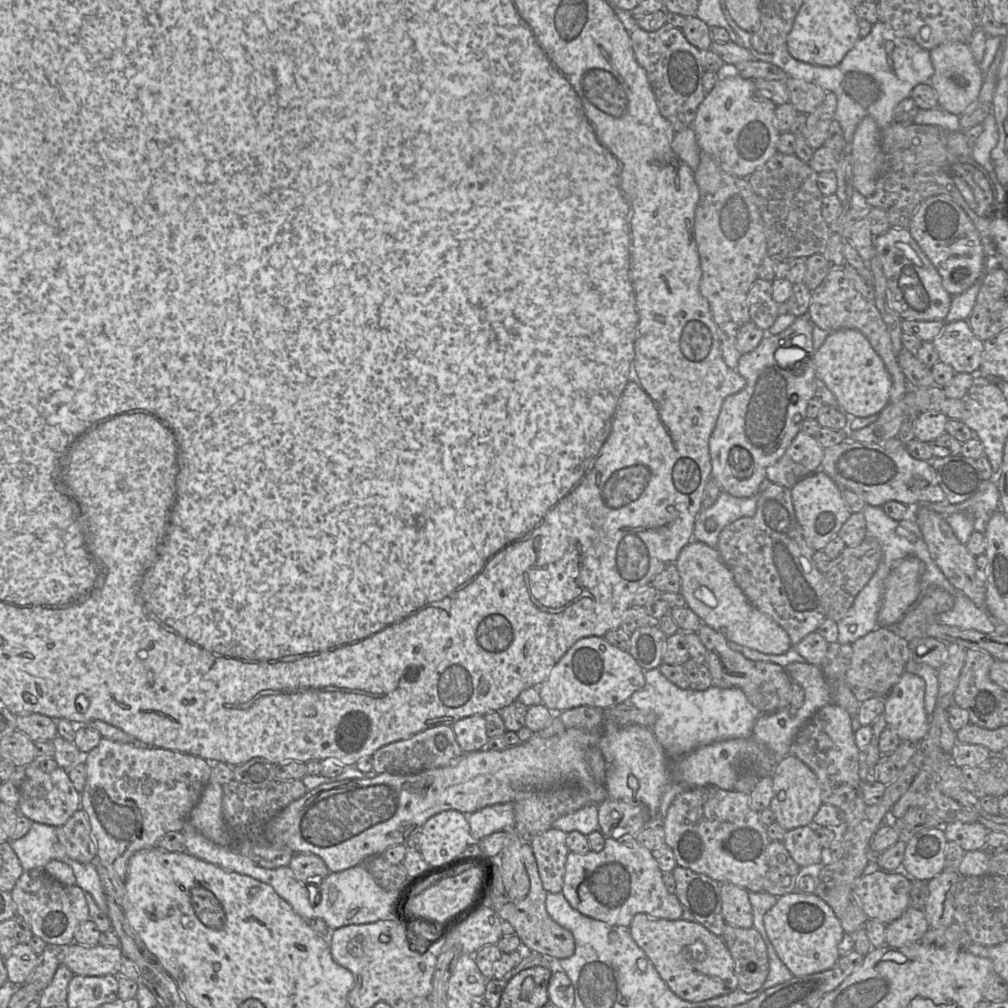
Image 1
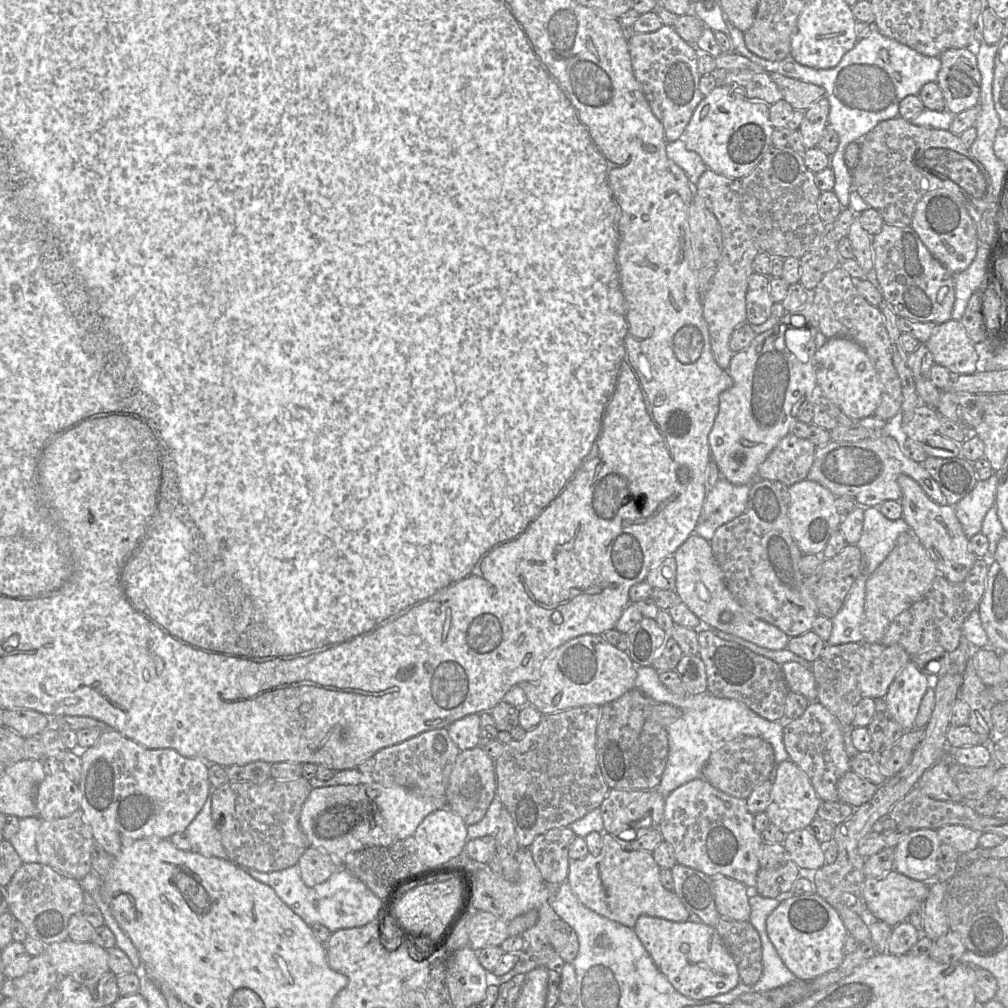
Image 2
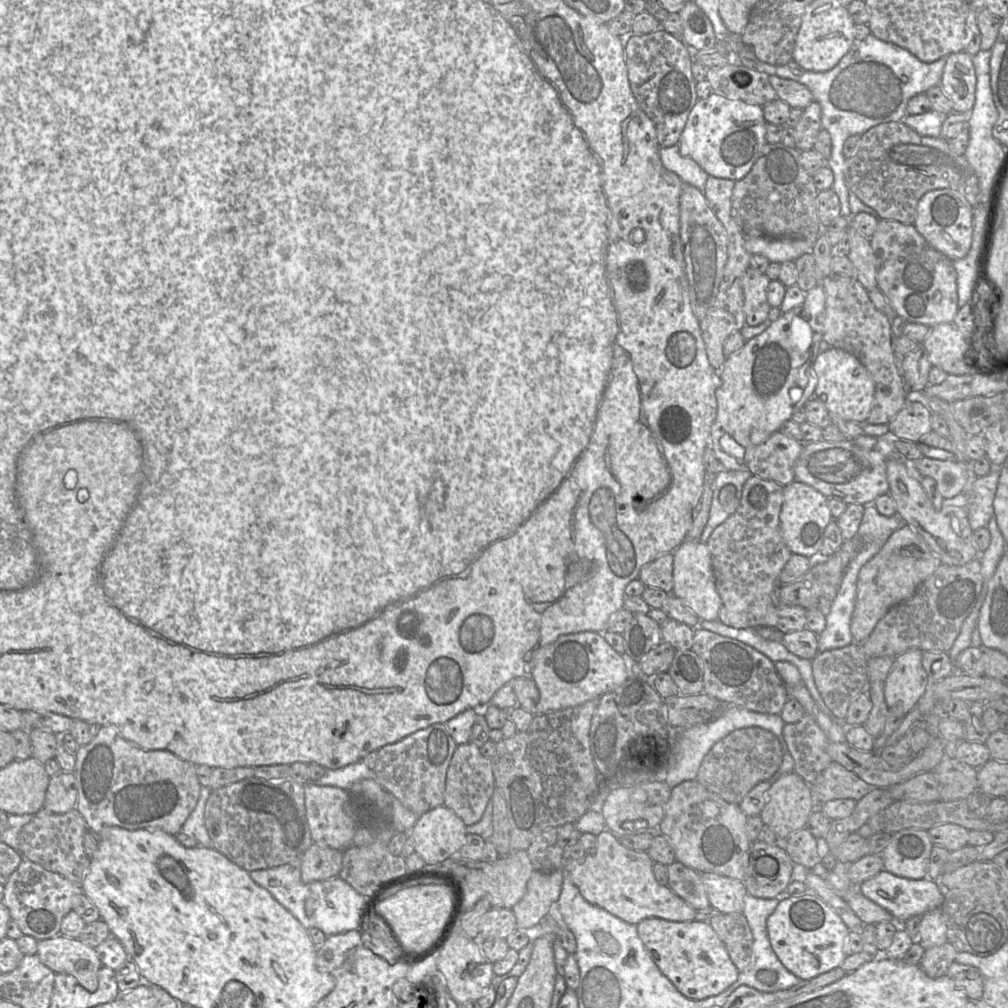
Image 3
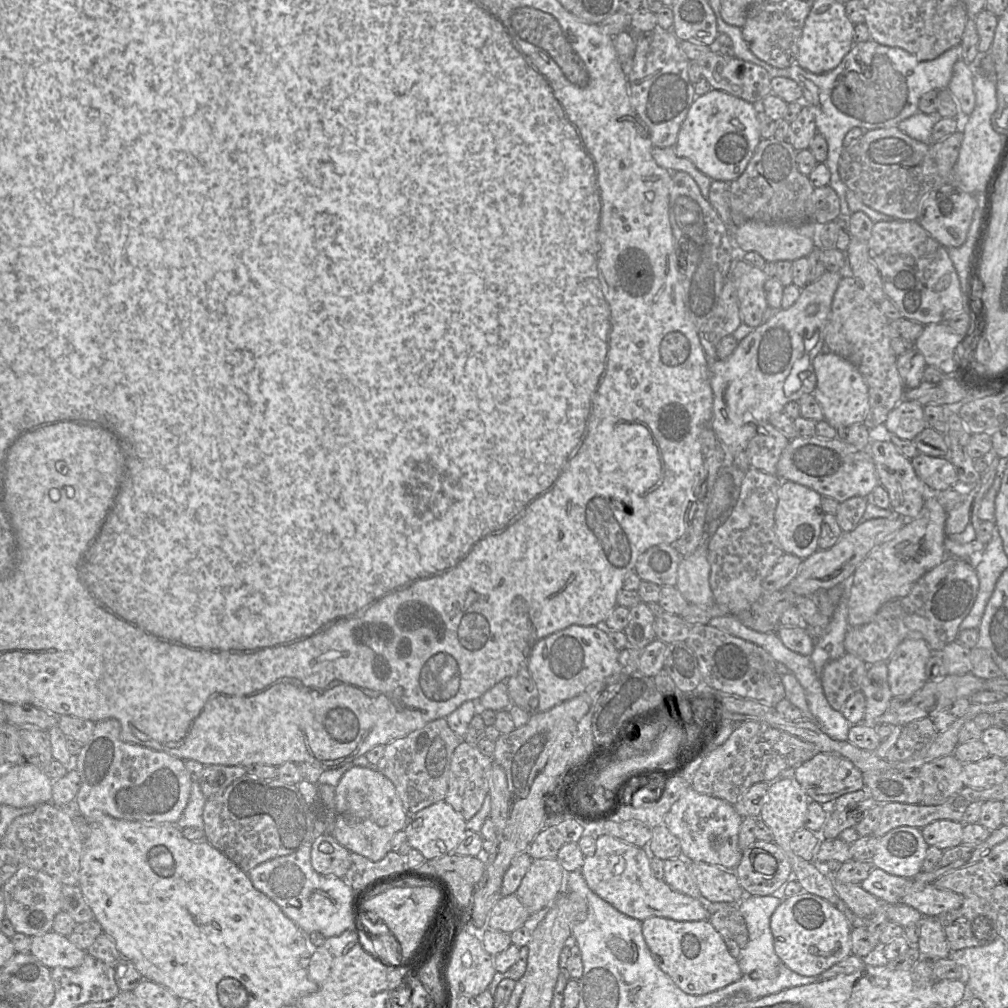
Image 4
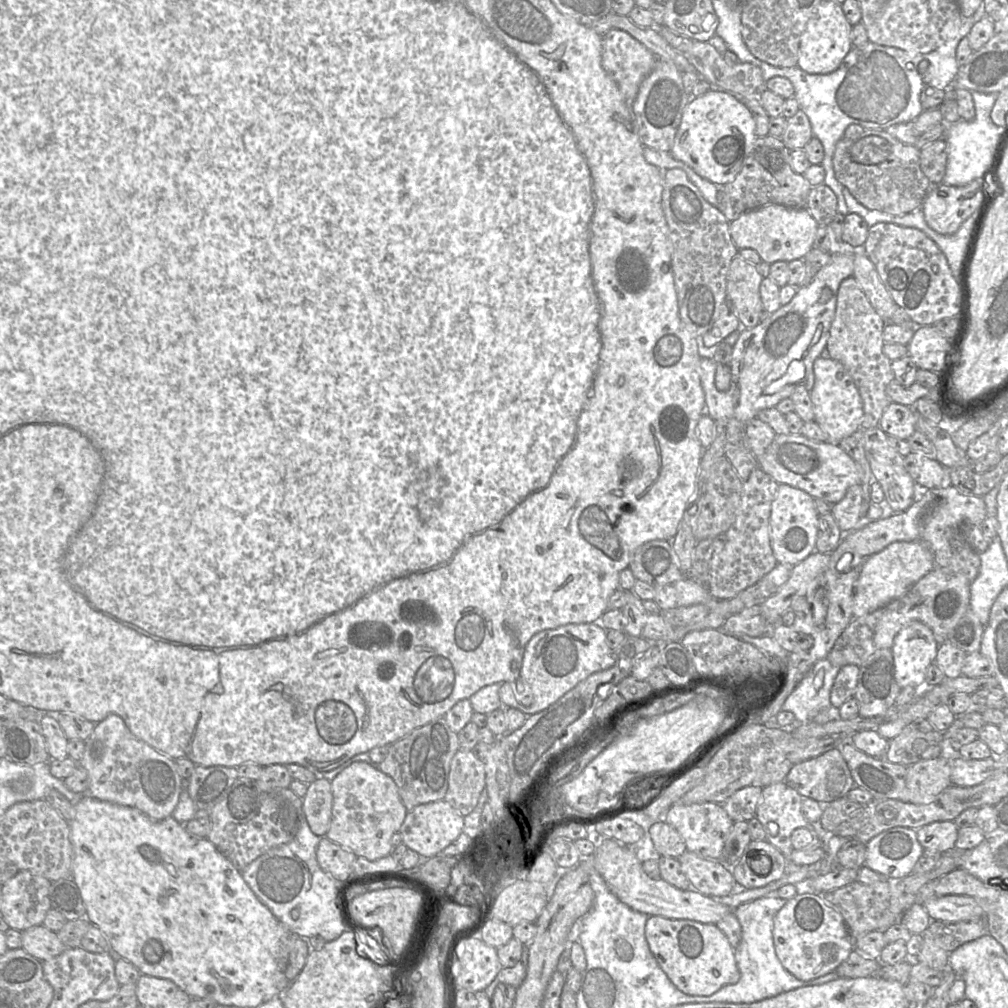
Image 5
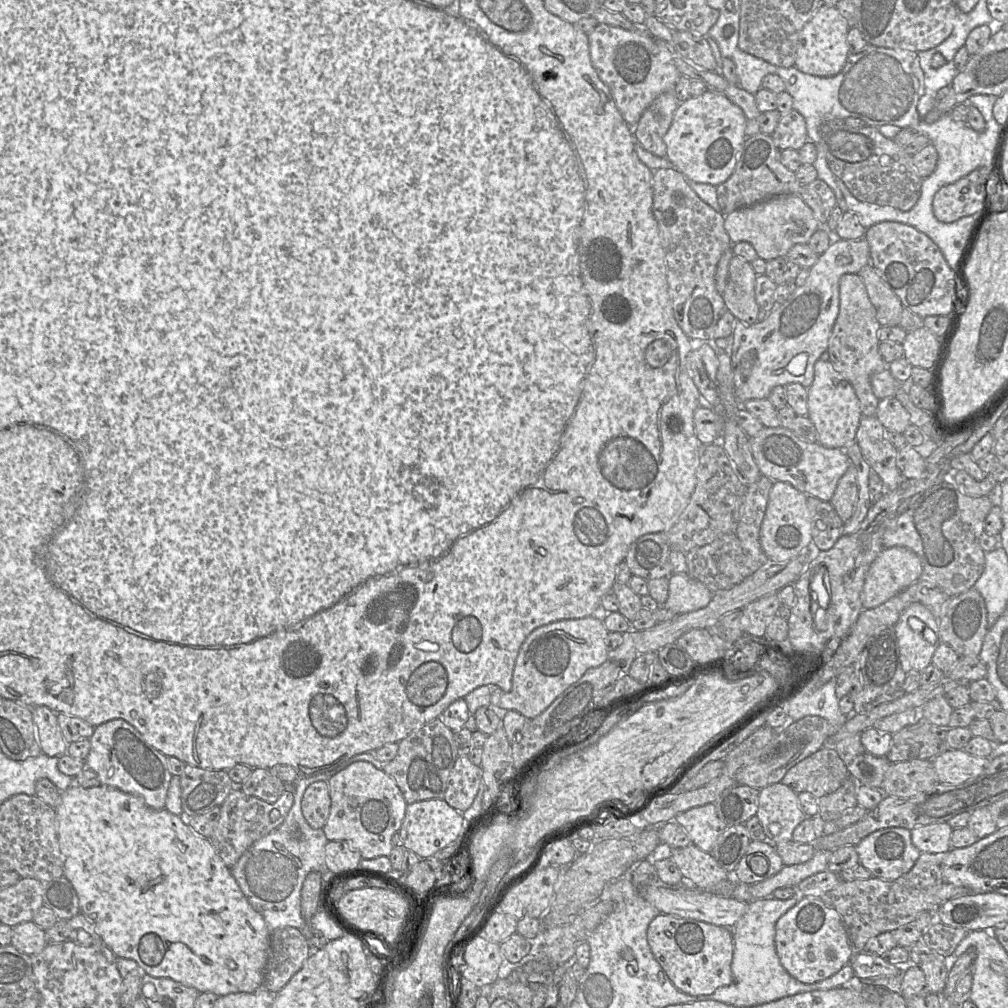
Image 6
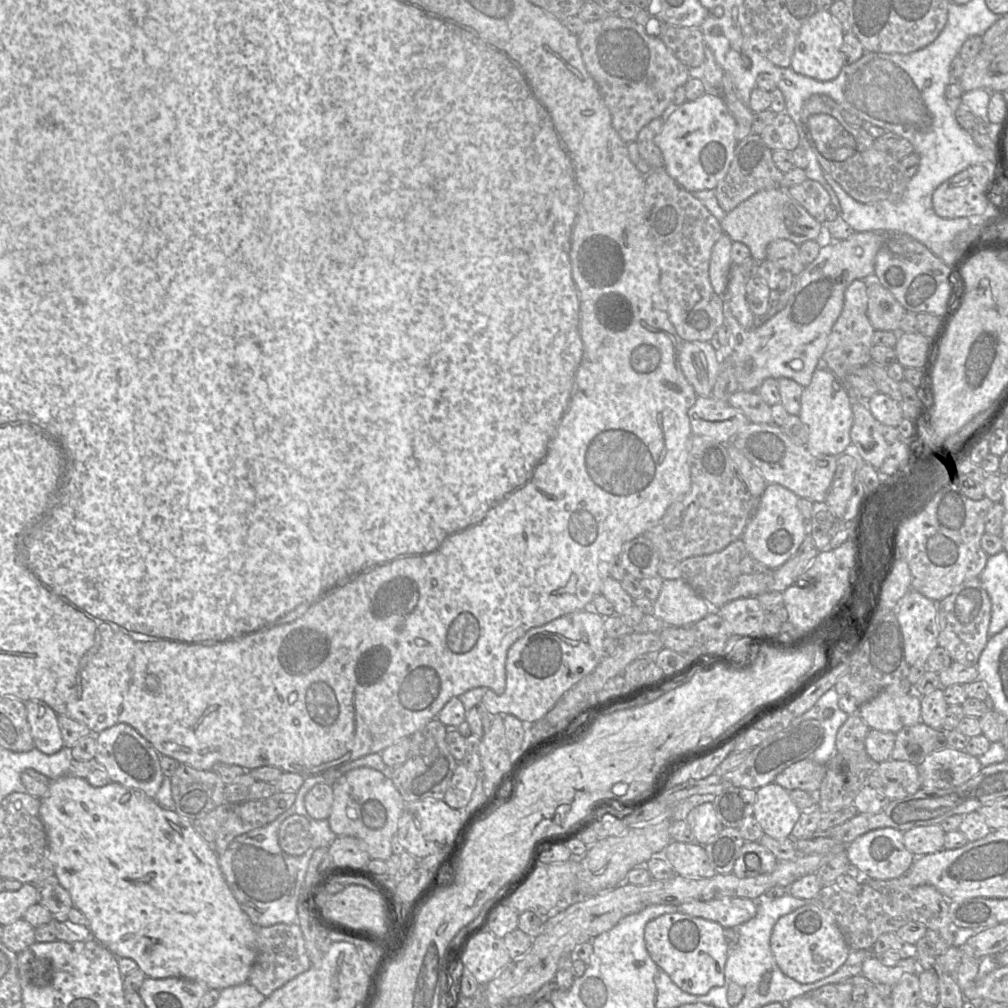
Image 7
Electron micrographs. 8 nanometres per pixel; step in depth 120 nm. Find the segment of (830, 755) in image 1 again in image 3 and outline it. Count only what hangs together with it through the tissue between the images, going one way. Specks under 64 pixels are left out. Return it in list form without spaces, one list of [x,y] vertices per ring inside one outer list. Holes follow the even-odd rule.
[[[805,713],[798,722],[784,724],[783,737],[788,751],[794,759],[794,771],[801,776],[807,784],[813,784],[817,776],[832,761],[828,754],[828,744],[830,741],[826,734],[819,727],[815,719]]]

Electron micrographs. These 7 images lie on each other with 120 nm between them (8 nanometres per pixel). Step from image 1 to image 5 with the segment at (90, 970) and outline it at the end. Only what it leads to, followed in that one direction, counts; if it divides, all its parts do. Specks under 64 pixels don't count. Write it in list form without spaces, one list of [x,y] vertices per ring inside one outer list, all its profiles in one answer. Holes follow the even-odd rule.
[[[43,925],[32,926],[21,932],[21,947],[40,961],[48,960],[67,949],[56,933]]]

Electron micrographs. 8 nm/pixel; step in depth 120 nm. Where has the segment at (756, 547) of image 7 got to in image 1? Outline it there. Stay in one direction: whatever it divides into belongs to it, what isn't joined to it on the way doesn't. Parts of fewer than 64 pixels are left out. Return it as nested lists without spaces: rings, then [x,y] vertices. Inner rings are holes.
[[[821,469],[800,480],[790,490],[796,518],[806,543],[814,551],[823,550],[838,535],[840,528],[851,515],[843,500],[842,490]]]

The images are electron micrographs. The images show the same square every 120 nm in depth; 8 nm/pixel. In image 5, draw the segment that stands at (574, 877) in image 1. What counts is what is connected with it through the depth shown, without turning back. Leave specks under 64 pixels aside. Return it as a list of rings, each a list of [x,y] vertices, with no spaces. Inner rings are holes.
[[[601,839],[592,856],[592,866],[602,876],[610,891],[631,909],[648,916],[669,919],[688,919],[706,924],[716,924],[728,912],[734,910],[692,888],[679,889],[667,881],[650,878],[643,870],[634,847],[627,847],[612,839]]]

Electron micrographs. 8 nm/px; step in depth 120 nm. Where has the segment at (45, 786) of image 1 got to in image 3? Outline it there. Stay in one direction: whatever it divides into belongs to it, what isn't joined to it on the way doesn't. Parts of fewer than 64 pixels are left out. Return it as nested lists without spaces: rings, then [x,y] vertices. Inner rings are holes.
[[[61,771],[50,778],[43,808],[63,814],[74,809],[77,801],[77,780],[72,772]]]

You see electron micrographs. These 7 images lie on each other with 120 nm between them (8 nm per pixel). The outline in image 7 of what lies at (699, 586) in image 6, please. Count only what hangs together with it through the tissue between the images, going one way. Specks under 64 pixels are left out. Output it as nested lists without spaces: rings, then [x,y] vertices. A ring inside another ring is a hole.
[[[683,578],[663,580],[653,615],[666,625],[690,626],[713,608]]]

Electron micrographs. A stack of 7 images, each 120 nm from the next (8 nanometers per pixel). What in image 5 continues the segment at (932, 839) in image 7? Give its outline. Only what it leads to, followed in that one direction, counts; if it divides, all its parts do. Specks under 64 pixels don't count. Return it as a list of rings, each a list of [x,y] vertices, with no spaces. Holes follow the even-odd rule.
[[[937,821],[918,828],[917,839],[926,850],[941,854],[955,848],[959,828],[954,821]]]

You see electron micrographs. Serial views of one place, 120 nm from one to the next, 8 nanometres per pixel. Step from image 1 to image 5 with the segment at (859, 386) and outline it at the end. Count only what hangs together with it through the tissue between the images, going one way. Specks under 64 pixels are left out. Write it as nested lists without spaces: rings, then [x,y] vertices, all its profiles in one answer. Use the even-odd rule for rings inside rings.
[[[817,357],[813,364],[815,382],[810,393],[815,414],[814,421],[826,434],[827,442],[839,443],[860,429],[864,414],[859,391],[844,366],[832,358]]]

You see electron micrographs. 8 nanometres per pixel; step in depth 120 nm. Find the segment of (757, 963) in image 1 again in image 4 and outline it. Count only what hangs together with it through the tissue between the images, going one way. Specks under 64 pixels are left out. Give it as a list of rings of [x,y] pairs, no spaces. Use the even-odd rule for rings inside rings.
[[[737,905],[716,911],[709,916],[708,920],[722,936],[730,954],[738,959],[747,945],[748,931]]]

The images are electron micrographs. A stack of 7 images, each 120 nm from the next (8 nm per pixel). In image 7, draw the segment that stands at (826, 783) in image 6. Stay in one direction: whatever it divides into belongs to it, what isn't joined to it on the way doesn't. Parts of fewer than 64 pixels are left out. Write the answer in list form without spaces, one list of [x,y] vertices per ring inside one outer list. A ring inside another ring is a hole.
[[[808,757],[784,769],[775,777],[774,782],[788,791],[801,789],[816,794],[825,774],[826,765]]]

